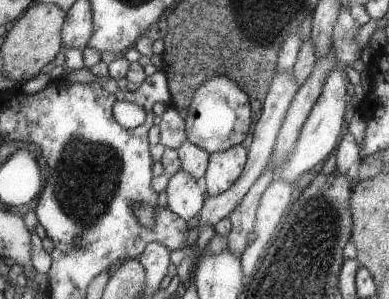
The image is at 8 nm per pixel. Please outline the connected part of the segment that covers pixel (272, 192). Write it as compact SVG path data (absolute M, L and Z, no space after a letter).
M275 177L261 192L261 198L255 211L253 230L255 239L242 254L242 266L249 268L255 264L259 252L269 244L271 236L275 234L275 226L279 224L279 218L283 218L287 206L291 204L292 184Z

